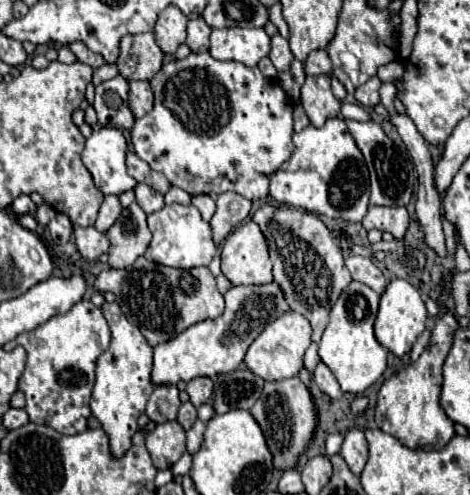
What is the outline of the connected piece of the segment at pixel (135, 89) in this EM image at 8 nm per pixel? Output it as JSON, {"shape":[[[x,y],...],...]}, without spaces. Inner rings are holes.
{"shape":[[[132,81],[130,83],[130,109],[134,117],[144,117],[152,109],[152,89],[148,81]]]}

